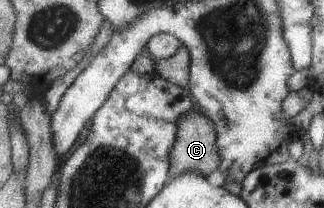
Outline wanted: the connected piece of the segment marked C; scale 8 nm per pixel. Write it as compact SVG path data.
M198 106L179 119L179 131L171 151L171 175L184 175L188 171L208 177L221 163L216 123L204 115Z

